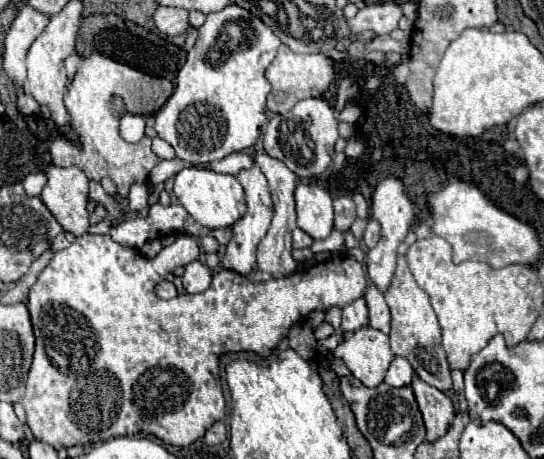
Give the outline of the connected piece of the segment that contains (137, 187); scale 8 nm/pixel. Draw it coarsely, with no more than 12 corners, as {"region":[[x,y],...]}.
{"region":[[133,184],[129,208],[133,212],[147,208],[147,184]]}

